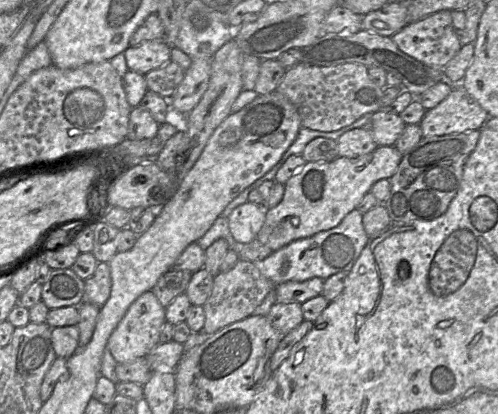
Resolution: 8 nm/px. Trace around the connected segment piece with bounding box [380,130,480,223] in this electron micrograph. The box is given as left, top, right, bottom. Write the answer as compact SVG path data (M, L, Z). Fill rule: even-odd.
M471 130L462 133L453 133L453 134L447 134L442 136L421 137L420 141L409 152L403 155L397 167L396 172L393 174L391 178L389 178L391 183L390 194L385 202L380 203L383 204L387 209L388 215L390 216L392 223L408 223L415 220L433 220L443 215L448 210L448 207L452 199L455 197L455 195L458 192L462 175L463 175L464 165L469 155L475 149L479 136L480 136L480 130Z

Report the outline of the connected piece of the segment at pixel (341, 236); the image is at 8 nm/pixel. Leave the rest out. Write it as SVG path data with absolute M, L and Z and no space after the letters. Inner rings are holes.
M354 209L336 227L311 237L294 240L272 252L264 260L253 263L275 286L287 281L302 282L313 277L325 280L338 272L348 273L369 241L362 224L362 216L361 212Z

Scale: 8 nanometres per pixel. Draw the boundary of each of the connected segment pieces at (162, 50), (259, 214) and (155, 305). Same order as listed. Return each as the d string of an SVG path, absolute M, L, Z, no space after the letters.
M163 39L153 40L129 46L123 54L129 70L145 75L171 61L171 48Z
M249 201L237 206L227 217L234 239L242 244L257 239L265 222L267 210L264 204L254 204Z
M146 291L130 305L124 317L111 333L106 348L117 363L128 363L145 357L160 343L160 333L165 322L165 307L161 305L152 291Z

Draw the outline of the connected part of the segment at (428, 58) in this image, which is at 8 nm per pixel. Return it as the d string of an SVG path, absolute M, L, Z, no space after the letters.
M450 10L408 23L391 38L401 51L435 68L444 68L462 45L453 29Z

